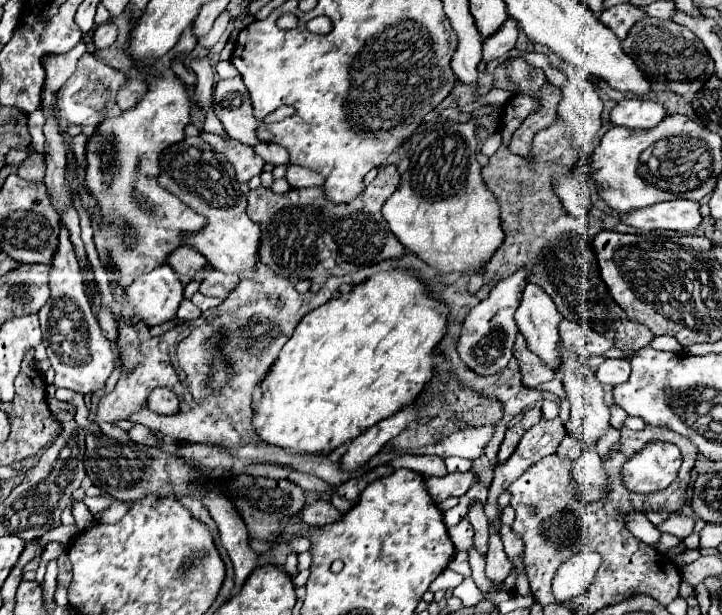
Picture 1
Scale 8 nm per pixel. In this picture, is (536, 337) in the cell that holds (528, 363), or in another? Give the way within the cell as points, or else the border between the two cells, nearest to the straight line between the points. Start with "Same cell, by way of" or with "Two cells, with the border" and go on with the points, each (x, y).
Two cells, with the border (519, 333), (525, 337), (527, 348), (530, 348), (533, 354), (536, 354), (545, 366), (551, 367), (551, 370), (554, 370), (556, 375)

